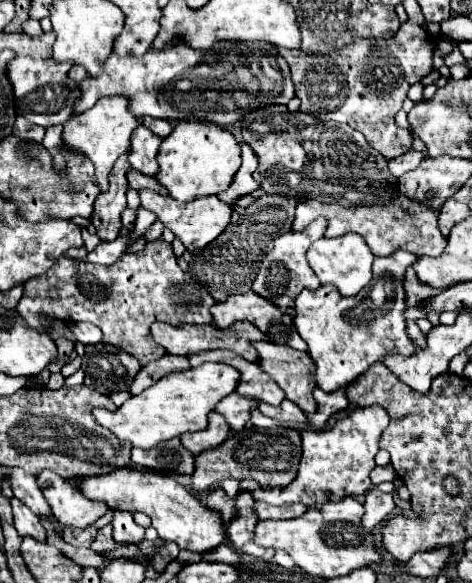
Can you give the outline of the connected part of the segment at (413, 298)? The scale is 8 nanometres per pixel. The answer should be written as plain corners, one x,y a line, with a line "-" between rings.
408,268
404,274
404,290
406,290
406,308
414,308
422,298
430,298
440,290
430,290
430,286
422,286
418,278
414,278
414,270

